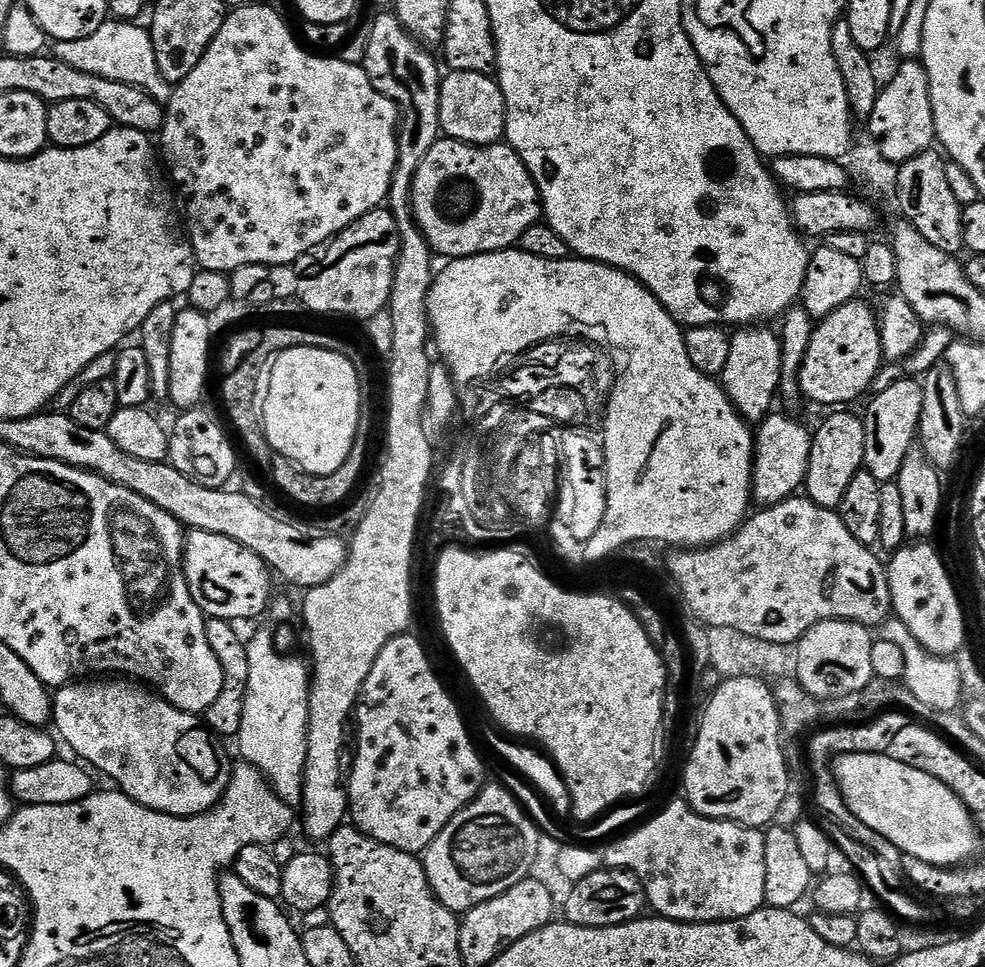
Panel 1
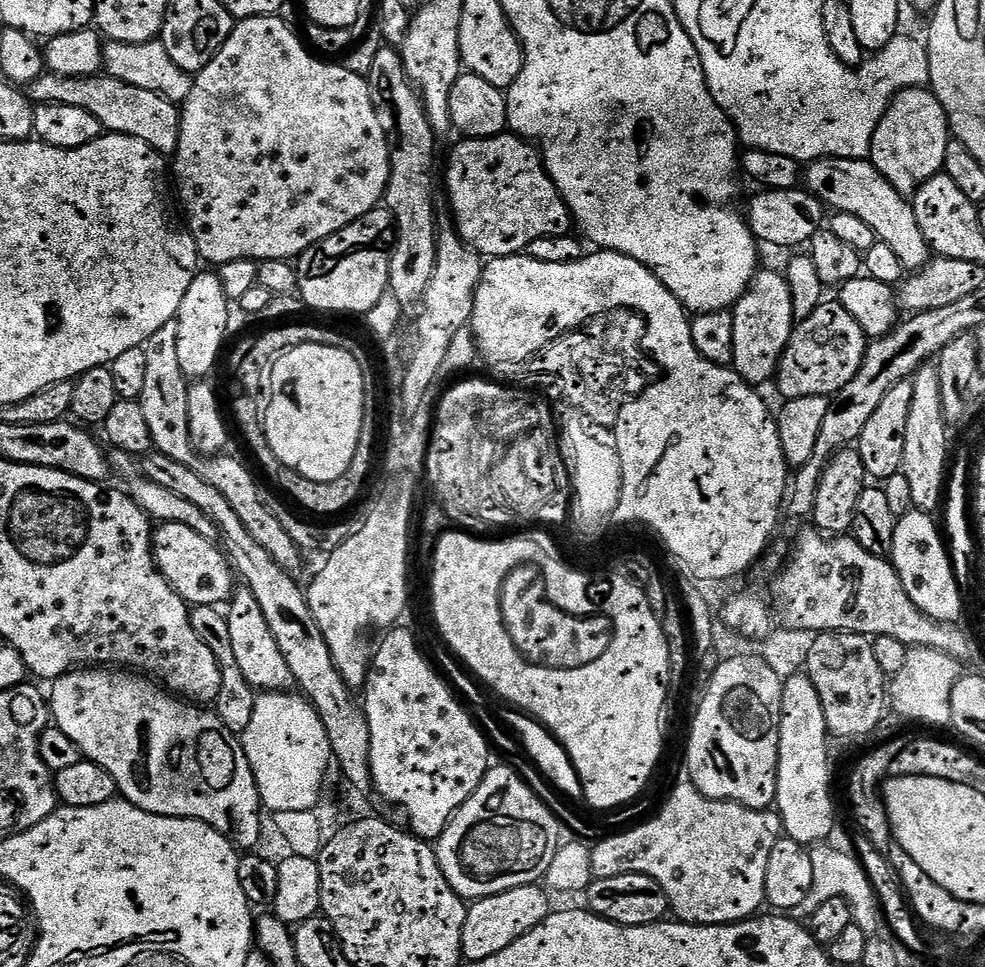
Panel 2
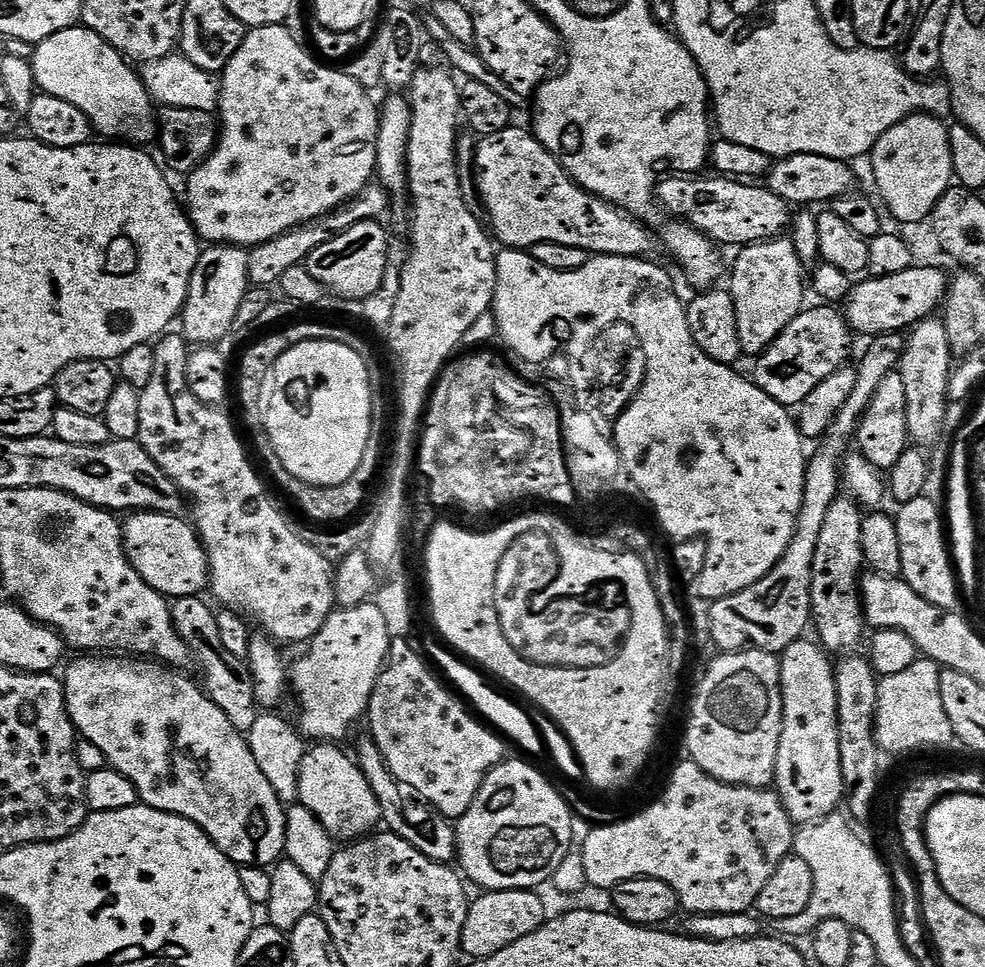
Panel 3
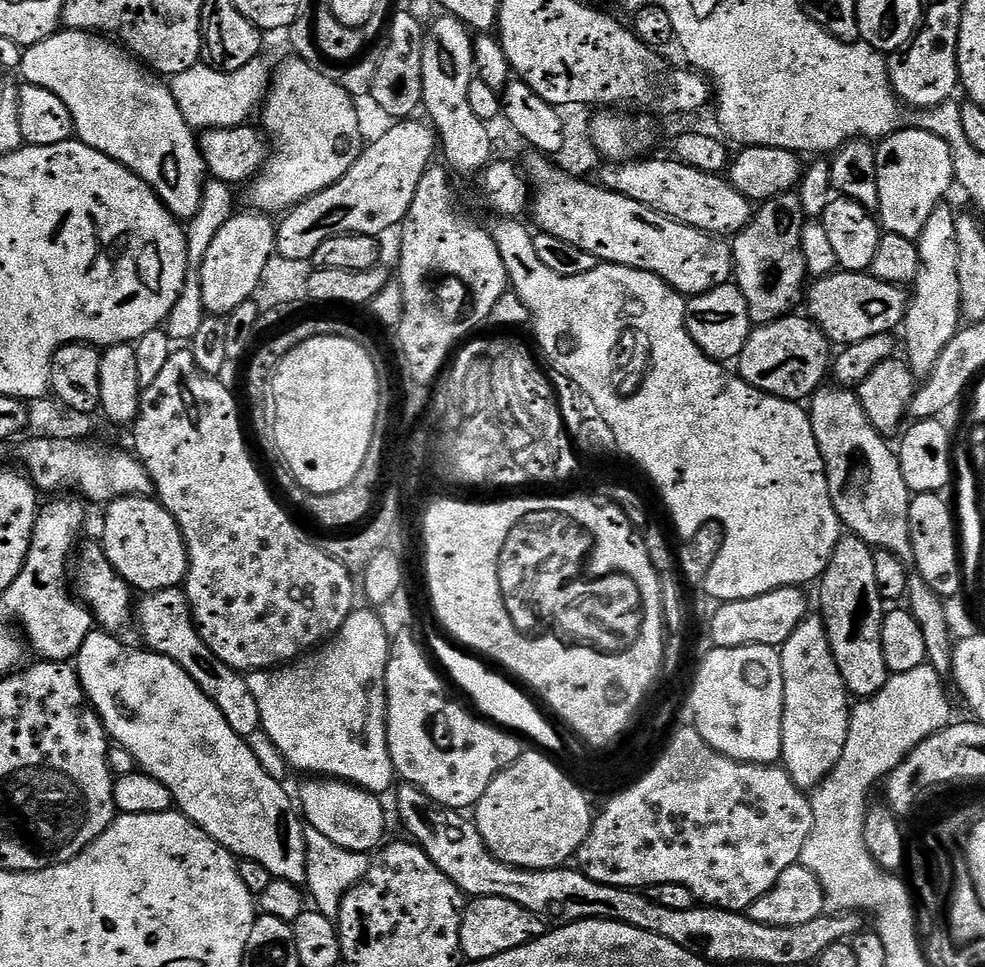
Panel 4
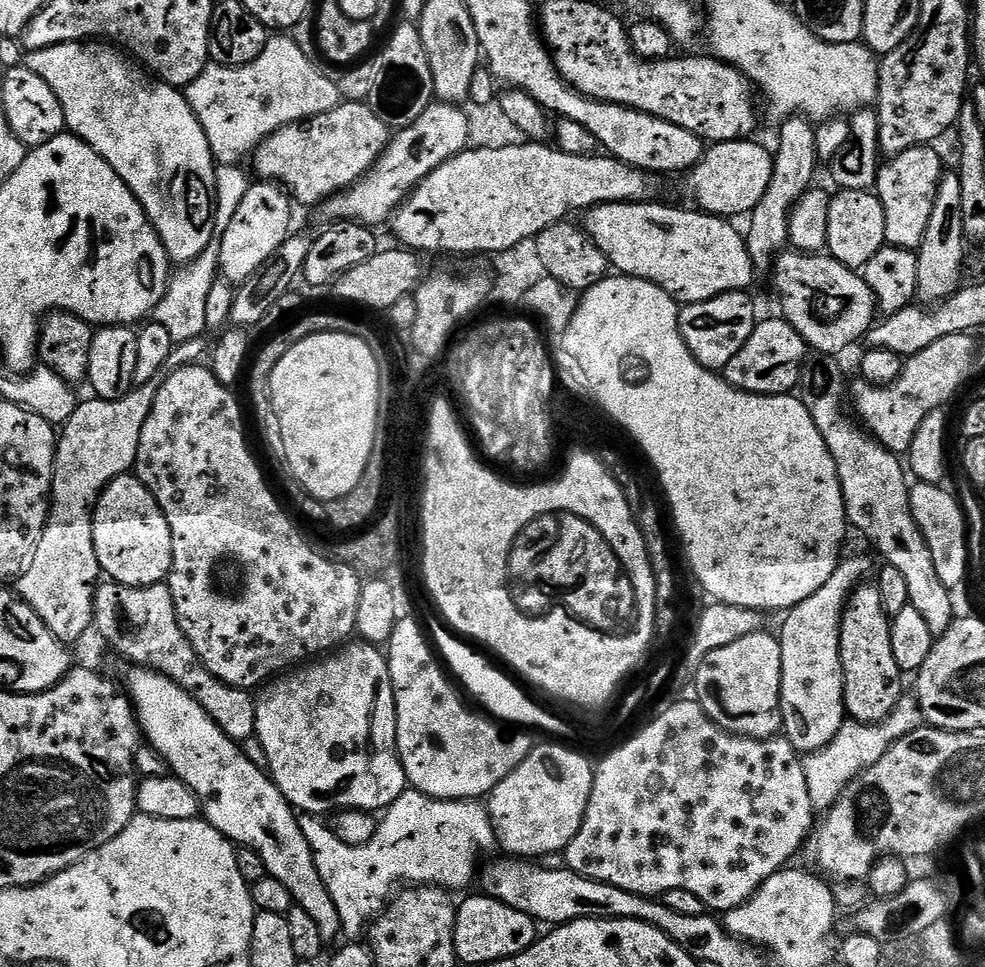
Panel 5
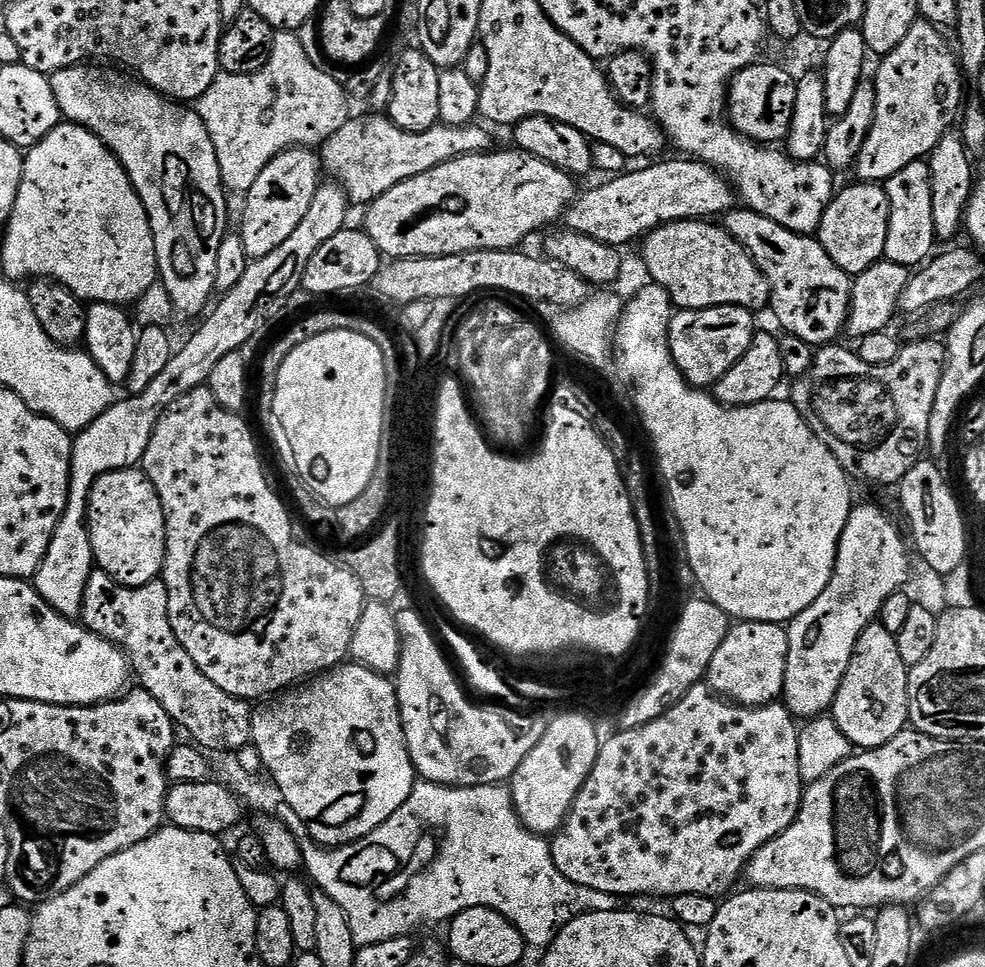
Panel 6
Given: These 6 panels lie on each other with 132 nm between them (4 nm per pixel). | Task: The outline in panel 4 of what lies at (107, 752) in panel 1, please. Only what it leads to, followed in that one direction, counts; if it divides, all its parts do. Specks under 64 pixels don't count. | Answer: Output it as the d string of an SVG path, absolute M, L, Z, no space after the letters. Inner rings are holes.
M93 630L86 638L86 642L82 642L82 650L74 661L76 673L80 676L80 684L87 694L89 702L92 703L92 709L100 715L100 720L108 732L109 741L115 747L130 750L130 758L134 758L137 769L145 772L150 778L158 778L158 782L162 782L162 786L166 786L166 790L170 790L172 803L182 813L183 819L196 823L196 826L204 831L204 835L219 844L223 851L231 852L240 860L262 862L262 866L266 866L266 870L270 870L270 874L275 879L304 886L307 882L305 825L302 823L301 813L298 811L293 797L291 800L287 790L283 788L285 785L281 781L270 778L270 774L266 774L266 770L262 770L258 758L254 758L254 750L250 750L247 739L234 734L234 730L230 730L230 722L226 722L226 718L222 718L222 710L218 710L218 706L214 706L214 702L210 702L210 698L206 698L206 694L198 686L198 682L194 682L194 678L190 678L190 674L186 674L186 670L182 670L182 666L178 666L176 660L166 658L144 646L131 648L130 645L123 644L120 639L119 635L111 632Z

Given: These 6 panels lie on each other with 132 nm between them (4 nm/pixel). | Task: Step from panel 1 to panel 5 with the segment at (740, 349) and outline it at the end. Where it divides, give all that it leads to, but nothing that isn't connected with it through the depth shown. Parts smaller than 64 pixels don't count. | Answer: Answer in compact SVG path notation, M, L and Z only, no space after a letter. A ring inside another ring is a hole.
M797 114L787 117L781 124L784 125L780 128L780 137L776 140L776 148L774 147L770 186L766 194L762 194L762 202L758 202L758 206L750 214L748 232L746 228L748 253L752 265L760 274L767 273L773 267L777 255L789 247L788 220L792 217L796 203L813 187L816 167L821 167L822 164L814 146L816 124L813 121Z

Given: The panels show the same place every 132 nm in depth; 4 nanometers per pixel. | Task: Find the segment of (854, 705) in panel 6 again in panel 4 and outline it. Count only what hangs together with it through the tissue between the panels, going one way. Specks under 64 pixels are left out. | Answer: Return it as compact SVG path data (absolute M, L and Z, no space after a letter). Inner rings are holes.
M851 534L841 535L838 546L818 581L819 615L834 654L834 662L842 674L842 682L856 698L871 698L886 686L889 678L886 658L882 658L882 622L886 602L878 594L878 578L874 578L876 552L865 540Z

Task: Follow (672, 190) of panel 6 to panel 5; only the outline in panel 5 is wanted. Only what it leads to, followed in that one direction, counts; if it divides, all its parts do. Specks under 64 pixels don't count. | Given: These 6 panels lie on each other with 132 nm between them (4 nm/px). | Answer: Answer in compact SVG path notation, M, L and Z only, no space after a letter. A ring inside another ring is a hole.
M741 138L713 143L687 173L688 188L699 211L725 218L747 217L756 209L758 202L762 202L762 194L766 194L770 186L773 153L754 141Z

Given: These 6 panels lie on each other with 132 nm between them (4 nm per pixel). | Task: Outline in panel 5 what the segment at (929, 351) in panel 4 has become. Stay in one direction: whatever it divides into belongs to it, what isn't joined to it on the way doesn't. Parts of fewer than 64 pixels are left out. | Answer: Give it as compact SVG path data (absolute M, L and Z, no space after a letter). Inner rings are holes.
M948 170L940 177L938 194L934 198L934 214L930 214L930 226L926 226L926 238L922 238L920 247L916 252L918 258L916 300L921 305L940 304L962 287L963 280L960 279L964 276L964 244L966 245L964 227L962 226L962 182L958 180L958 174L955 170Z

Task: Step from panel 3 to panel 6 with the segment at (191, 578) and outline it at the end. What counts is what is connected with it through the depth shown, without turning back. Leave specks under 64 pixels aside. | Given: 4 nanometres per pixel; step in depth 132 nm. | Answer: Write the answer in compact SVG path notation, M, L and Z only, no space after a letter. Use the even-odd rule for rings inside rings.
M139 467L98 478L88 499L88 533L95 567L124 588L146 586L164 571L166 526L162 502Z

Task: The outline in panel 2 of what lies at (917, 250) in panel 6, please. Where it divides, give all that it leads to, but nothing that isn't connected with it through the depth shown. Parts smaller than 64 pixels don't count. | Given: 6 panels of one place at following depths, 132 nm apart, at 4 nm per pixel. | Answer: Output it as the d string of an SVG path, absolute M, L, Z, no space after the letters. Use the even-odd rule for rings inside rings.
M927 87L897 92L878 130L874 130L870 159L874 167L906 198L910 198L930 178L944 171L950 129L942 102Z

